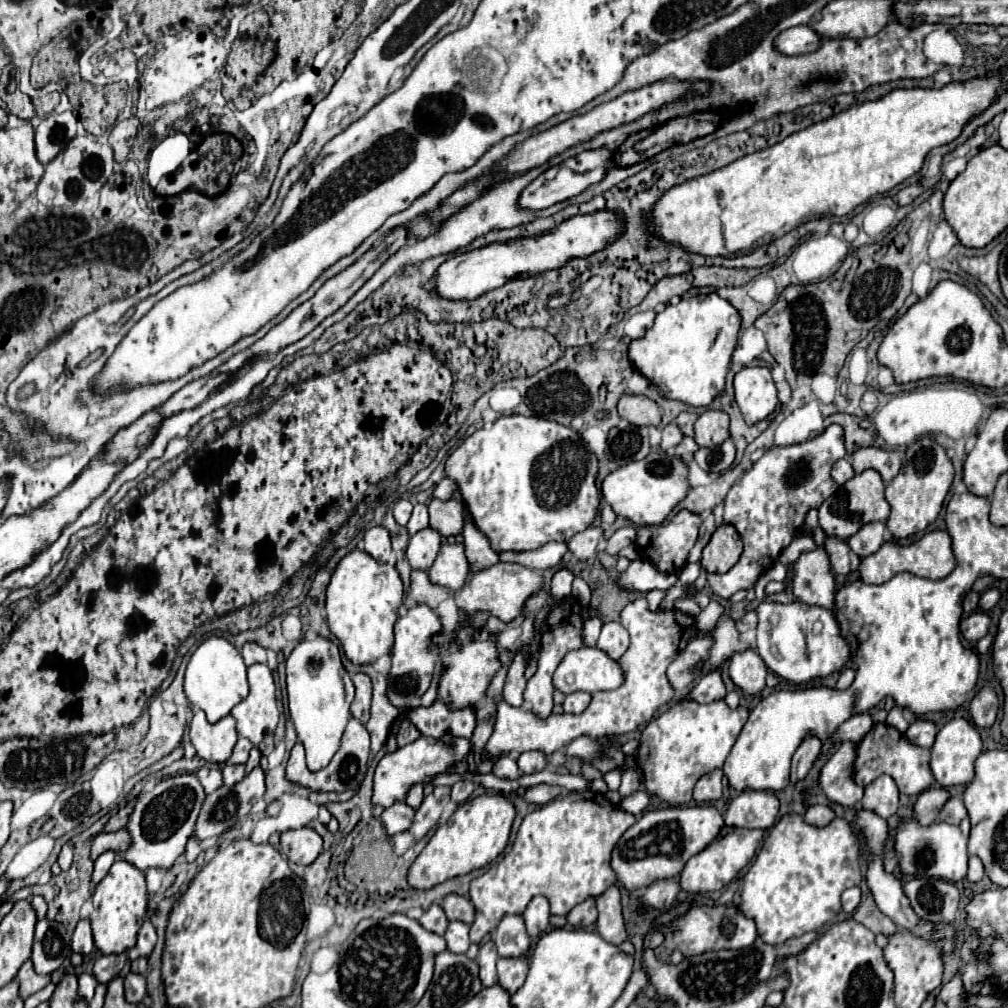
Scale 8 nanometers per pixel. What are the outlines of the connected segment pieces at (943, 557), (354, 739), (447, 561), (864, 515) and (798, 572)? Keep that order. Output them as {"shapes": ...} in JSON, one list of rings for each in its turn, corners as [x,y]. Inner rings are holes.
{"shapes":[[[[931,531],[925,533],[919,541],[913,541],[911,545],[897,545],[897,543],[885,543],[875,555],[869,555],[867,559],[861,561],[859,567],[859,575],[865,583],[871,585],[881,585],[887,583],[891,577],[895,577],[901,571],[919,575],[919,577],[927,577],[927,579],[943,579],[947,577],[953,569],[955,569],[957,561],[951,549],[951,537],[947,531]]],[[[349,719],[347,729],[343,733],[343,739],[341,739],[341,747],[333,755],[331,763],[325,769],[311,773],[307,769],[307,765],[305,765],[305,749],[303,749],[303,745],[295,743],[295,747],[291,749],[291,755],[289,755],[287,769],[285,769],[285,779],[291,781],[291,783],[297,783],[299,787],[307,787],[311,791],[325,791],[325,793],[329,793],[329,791],[343,793],[343,791],[349,791],[349,789],[355,791],[355,789],[359,789],[359,785],[361,785],[363,777],[365,777],[367,761],[369,761],[369,733],[357,719]]],[[[443,543],[427,575],[431,583],[447,587],[451,593],[459,591],[465,585],[465,579],[469,575],[469,563],[467,563],[463,545]]],[[[867,469],[859,475],[855,475],[843,487],[839,487],[835,491],[835,495],[831,495],[831,499],[823,501],[823,505],[819,507],[819,527],[823,529],[825,535],[847,541],[863,525],[867,525],[871,521],[885,521],[889,517],[889,503],[885,501],[883,491],[885,491],[885,485],[877,471]]],[[[823,549],[803,553],[793,565],[791,575],[793,595],[809,605],[833,611],[835,607],[835,581],[829,557]]]]}

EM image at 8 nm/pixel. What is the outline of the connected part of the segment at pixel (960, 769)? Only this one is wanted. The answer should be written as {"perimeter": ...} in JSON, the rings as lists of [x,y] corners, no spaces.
{"perimeter":[[[951,719],[935,739],[931,747],[931,771],[941,787],[967,785],[975,777],[975,759],[983,753],[983,743],[975,727],[965,719]]]}

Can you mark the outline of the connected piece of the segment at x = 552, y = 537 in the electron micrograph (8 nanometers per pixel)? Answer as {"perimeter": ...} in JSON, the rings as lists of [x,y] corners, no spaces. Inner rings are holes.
{"perimeter":[[[523,415],[499,417],[495,423],[485,425],[467,437],[445,461],[445,475],[457,483],[475,527],[489,539],[495,553],[531,551],[549,541],[567,543],[575,533],[591,527],[601,503],[599,489],[595,487],[597,471],[597,457],[587,449],[577,431],[549,419]]]}

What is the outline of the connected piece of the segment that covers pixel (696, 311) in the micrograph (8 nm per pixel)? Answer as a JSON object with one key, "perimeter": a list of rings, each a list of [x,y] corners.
{"perimeter":[[[717,293],[699,295],[693,301],[667,305],[643,339],[629,345],[633,367],[645,375],[665,399],[677,399],[691,407],[705,407],[725,391],[731,355],[737,345],[741,315]]]}

